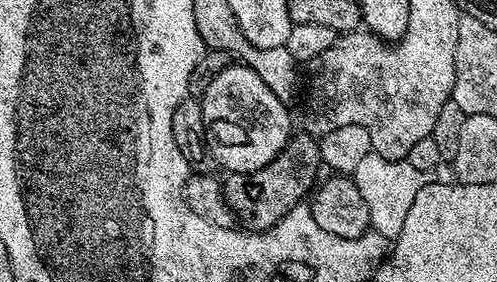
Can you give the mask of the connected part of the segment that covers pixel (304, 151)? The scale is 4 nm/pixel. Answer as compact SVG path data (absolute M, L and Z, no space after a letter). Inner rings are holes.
M294 133L282 152L268 161L266 167L227 174L227 179L221 180L222 192L239 224L247 223L250 226L247 228L254 233L266 231L277 225L294 206L311 194L312 188L320 179L318 170L323 170L323 167L319 140L313 135Z

